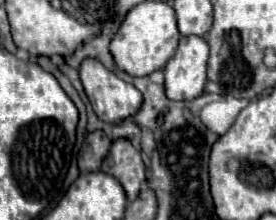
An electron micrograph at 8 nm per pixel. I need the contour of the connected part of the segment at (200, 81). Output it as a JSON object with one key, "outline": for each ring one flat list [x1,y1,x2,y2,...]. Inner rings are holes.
{"outline":[[181,36,175,54,163,68,165,96,169,100,193,100,207,82,205,68,209,44,201,36]]}

